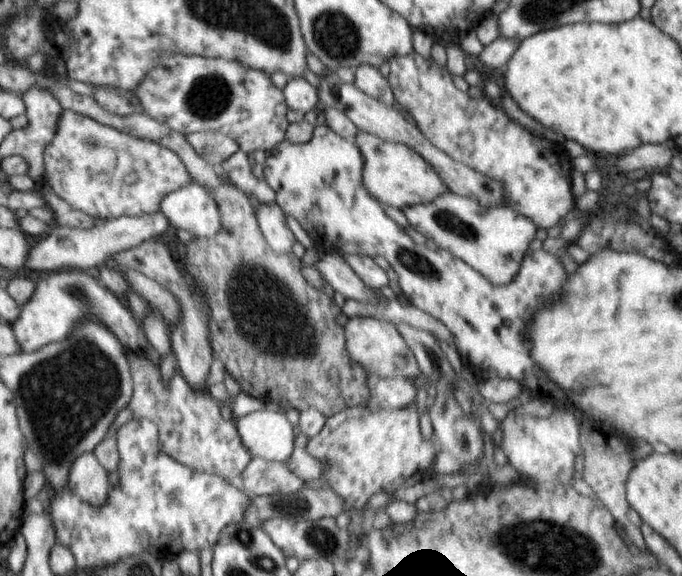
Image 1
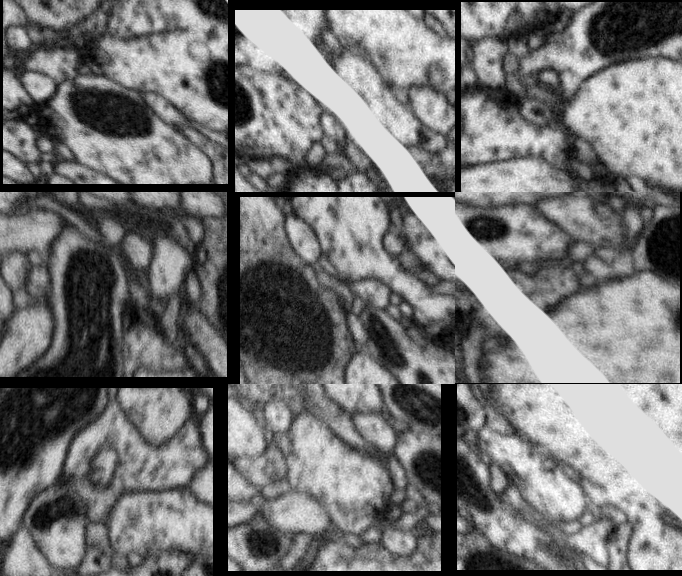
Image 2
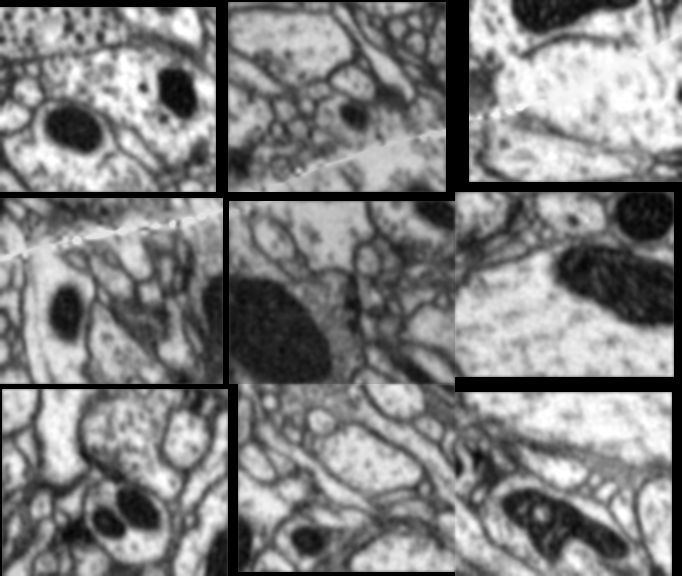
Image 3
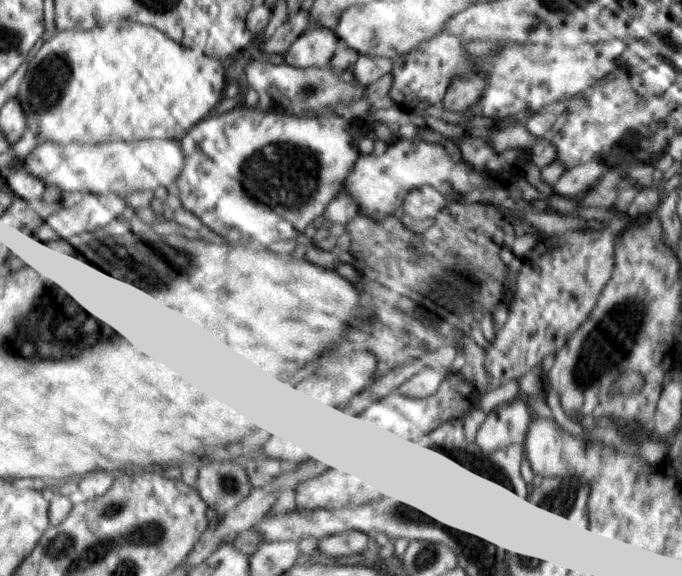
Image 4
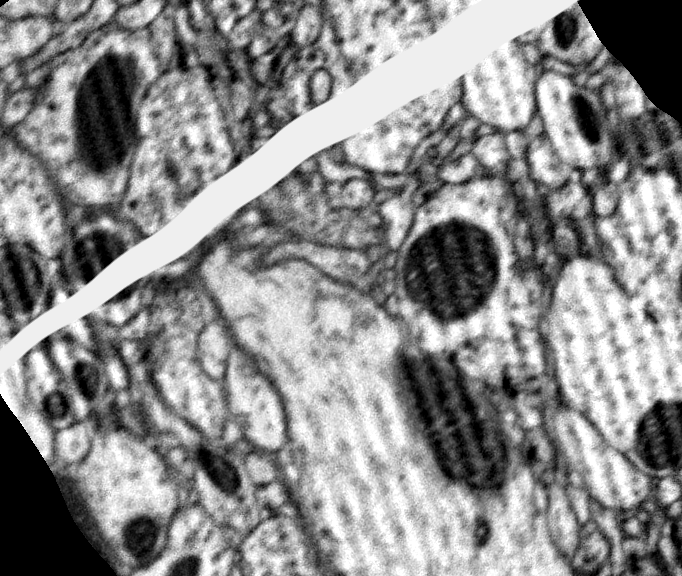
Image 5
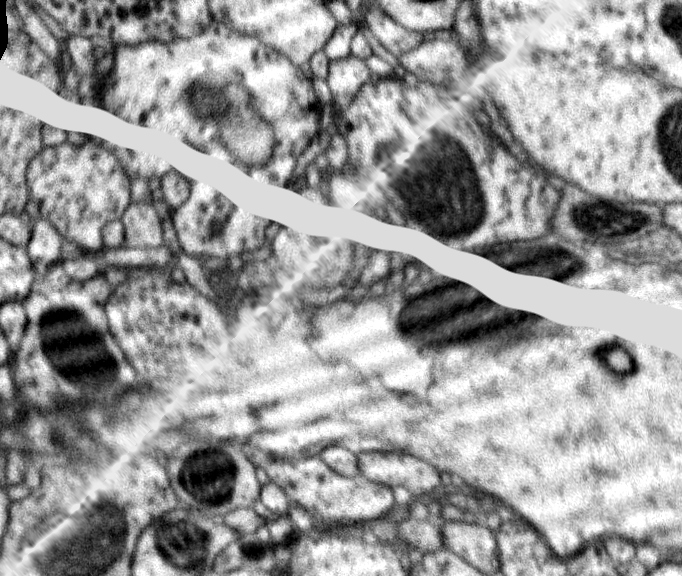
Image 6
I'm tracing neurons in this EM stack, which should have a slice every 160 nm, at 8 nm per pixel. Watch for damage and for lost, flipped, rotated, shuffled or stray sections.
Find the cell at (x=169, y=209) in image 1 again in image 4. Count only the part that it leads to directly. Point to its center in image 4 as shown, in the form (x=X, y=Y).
(x=578, y=178)

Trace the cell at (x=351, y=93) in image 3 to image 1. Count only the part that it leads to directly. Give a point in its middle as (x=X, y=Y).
(x=371, y=81)

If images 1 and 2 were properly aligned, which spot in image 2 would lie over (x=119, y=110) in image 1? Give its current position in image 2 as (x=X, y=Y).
(x=149, y=97)

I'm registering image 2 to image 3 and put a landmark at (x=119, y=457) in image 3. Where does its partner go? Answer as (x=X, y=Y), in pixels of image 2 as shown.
(x=72, y=465)

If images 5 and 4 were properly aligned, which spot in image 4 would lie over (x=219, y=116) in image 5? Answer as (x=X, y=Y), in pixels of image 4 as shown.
(x=548, y=244)

